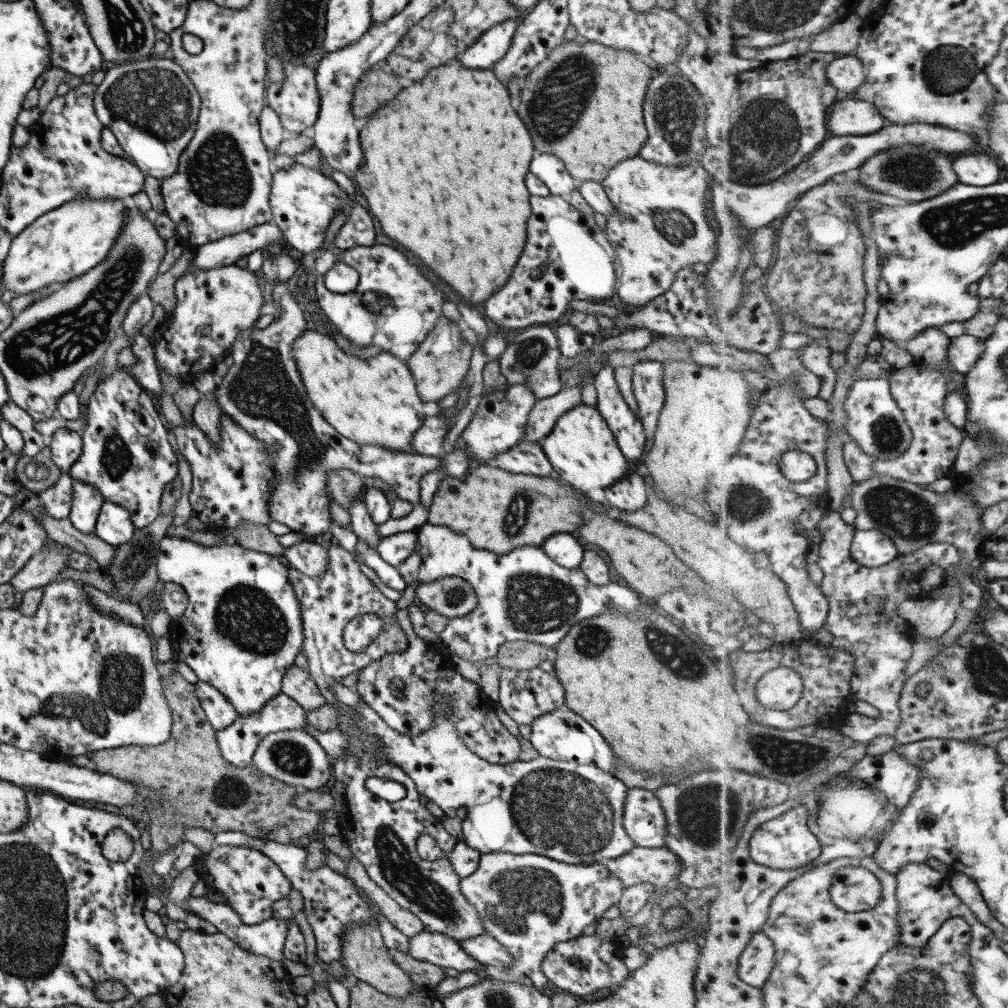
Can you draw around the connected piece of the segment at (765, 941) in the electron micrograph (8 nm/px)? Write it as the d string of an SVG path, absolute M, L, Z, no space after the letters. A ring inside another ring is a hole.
M764 931L756 932L741 955L738 973L755 988L765 988L777 962L774 942Z

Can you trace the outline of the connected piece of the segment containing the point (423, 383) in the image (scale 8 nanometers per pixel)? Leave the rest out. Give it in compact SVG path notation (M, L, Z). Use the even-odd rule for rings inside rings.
M441 315L435 326L407 359L407 370L415 381L417 394L423 402L437 403L460 386L468 374L472 345L461 337L461 320L448 321Z

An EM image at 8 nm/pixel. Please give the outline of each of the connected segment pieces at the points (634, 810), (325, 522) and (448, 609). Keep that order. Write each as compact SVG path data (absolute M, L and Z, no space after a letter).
M627 788L622 825L637 847L663 847L666 818L653 791Z
M276 280L271 286L271 298L275 306L279 306L280 312L275 314L273 320L265 328L242 330L242 333L233 341L229 350L231 366L223 376L221 385L215 388L216 401L220 406L220 413L224 417L231 417L232 421L241 425L252 437L264 444L268 453L272 456L272 469L274 478L268 482L270 496L267 500L267 513L270 520L280 522L288 526L292 532L306 535L317 535L326 532L331 518L329 504L331 498L326 490L326 474L334 473L337 469L349 469L358 474L366 483L386 483L396 494L397 498L406 500L414 506L420 494L421 477L432 470L442 470L444 476L459 477L471 466L468 454L460 448L453 446L450 453L439 456L423 456L399 451L389 451L382 446L357 444L344 436L341 436L324 421L319 411L313 406L302 385L295 360L291 360L292 350L290 345L306 329L303 312L289 296L285 283Z
M458 576L421 583L416 586L414 594L428 609L448 619L467 614L477 602L471 585Z

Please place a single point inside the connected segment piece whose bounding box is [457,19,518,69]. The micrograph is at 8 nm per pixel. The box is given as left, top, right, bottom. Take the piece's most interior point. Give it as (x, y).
(492, 44)

